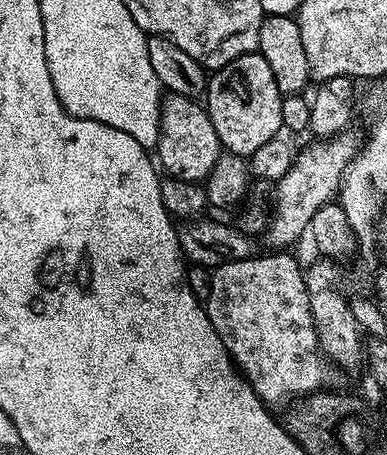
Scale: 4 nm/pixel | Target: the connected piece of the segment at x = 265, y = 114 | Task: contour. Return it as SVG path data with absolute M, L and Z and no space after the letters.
M261 53L241 54L241 58L233 58L225 67L218 69L208 79L205 93L205 107L213 122L213 130L217 130L220 145L226 151L244 158L250 158L261 151L267 142L280 135L283 128L281 106L284 100L282 90L277 86L277 78L273 78L273 70L269 70L269 62Z

